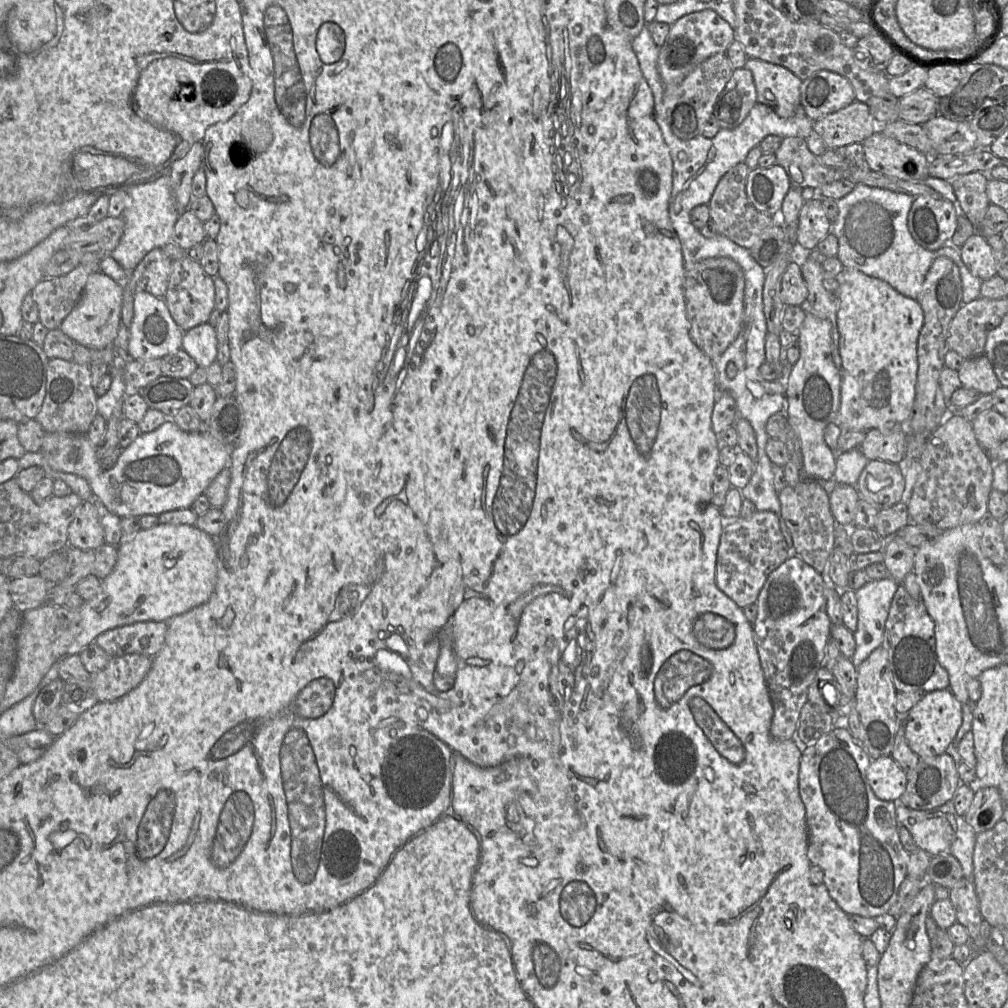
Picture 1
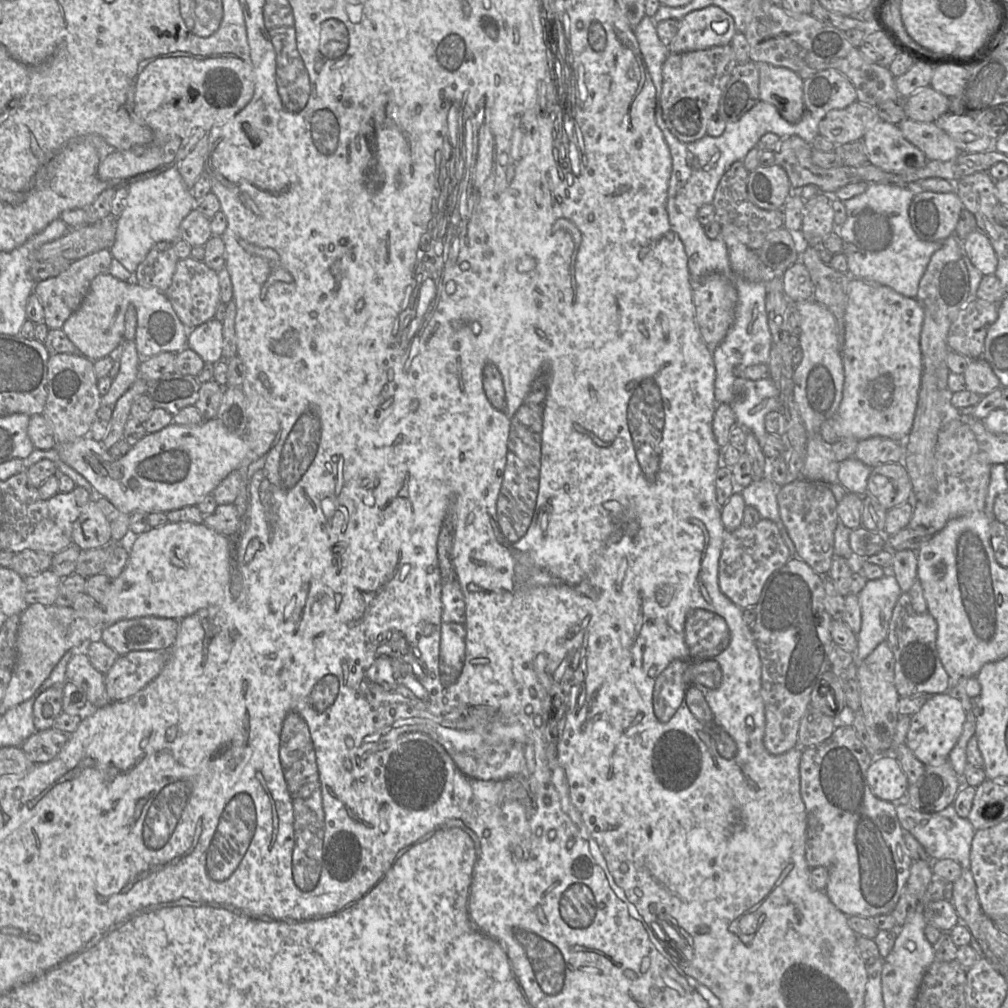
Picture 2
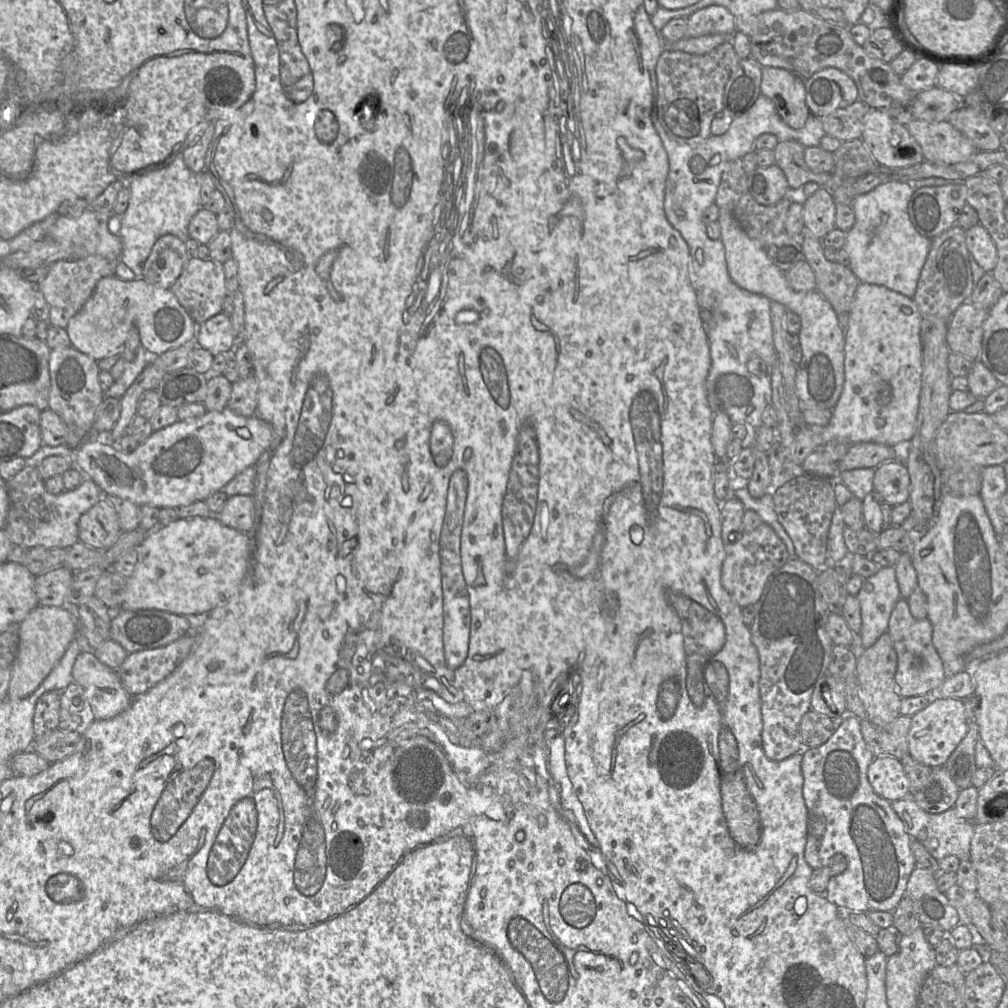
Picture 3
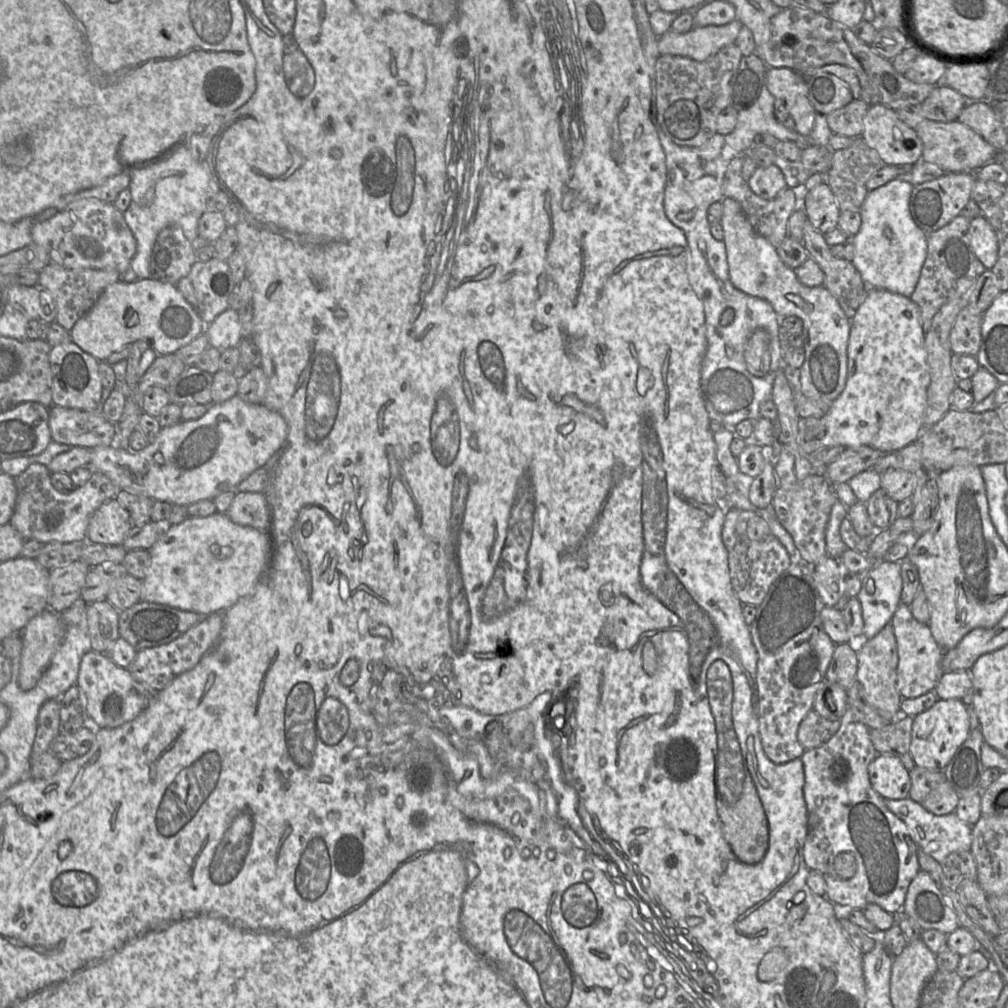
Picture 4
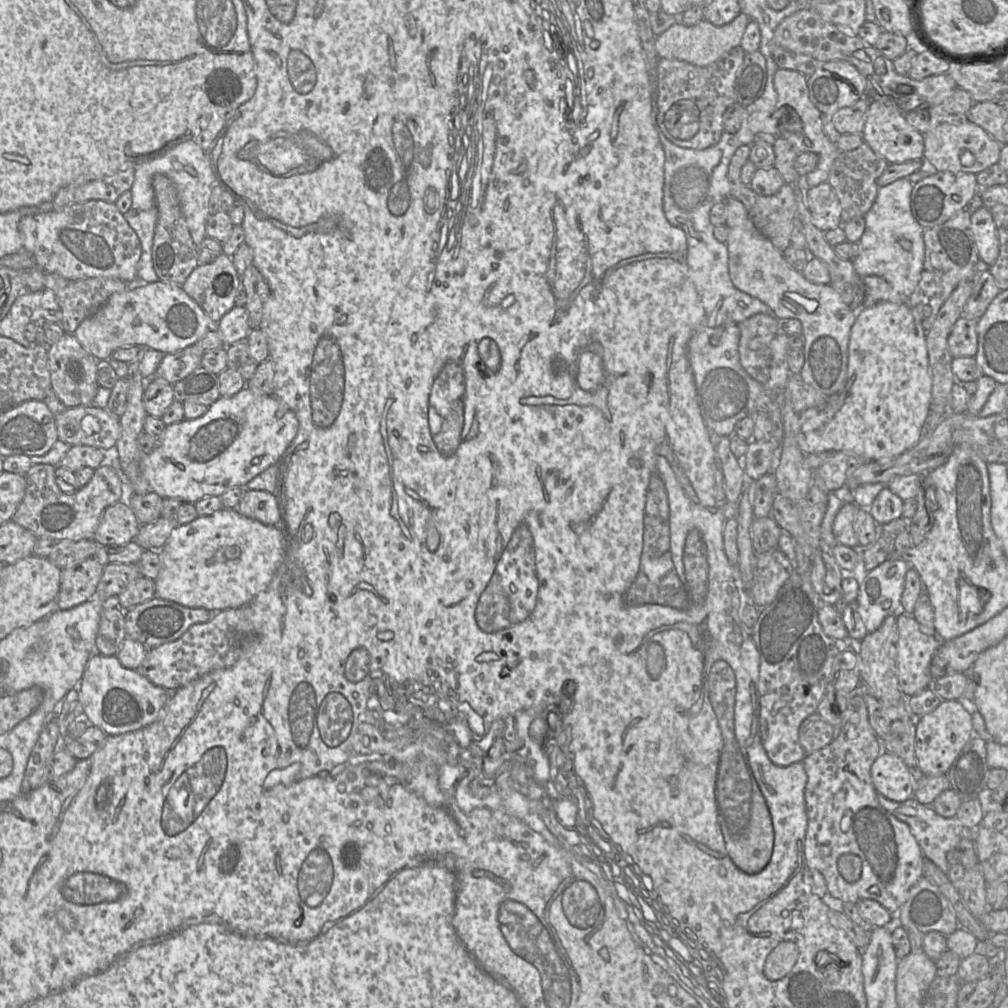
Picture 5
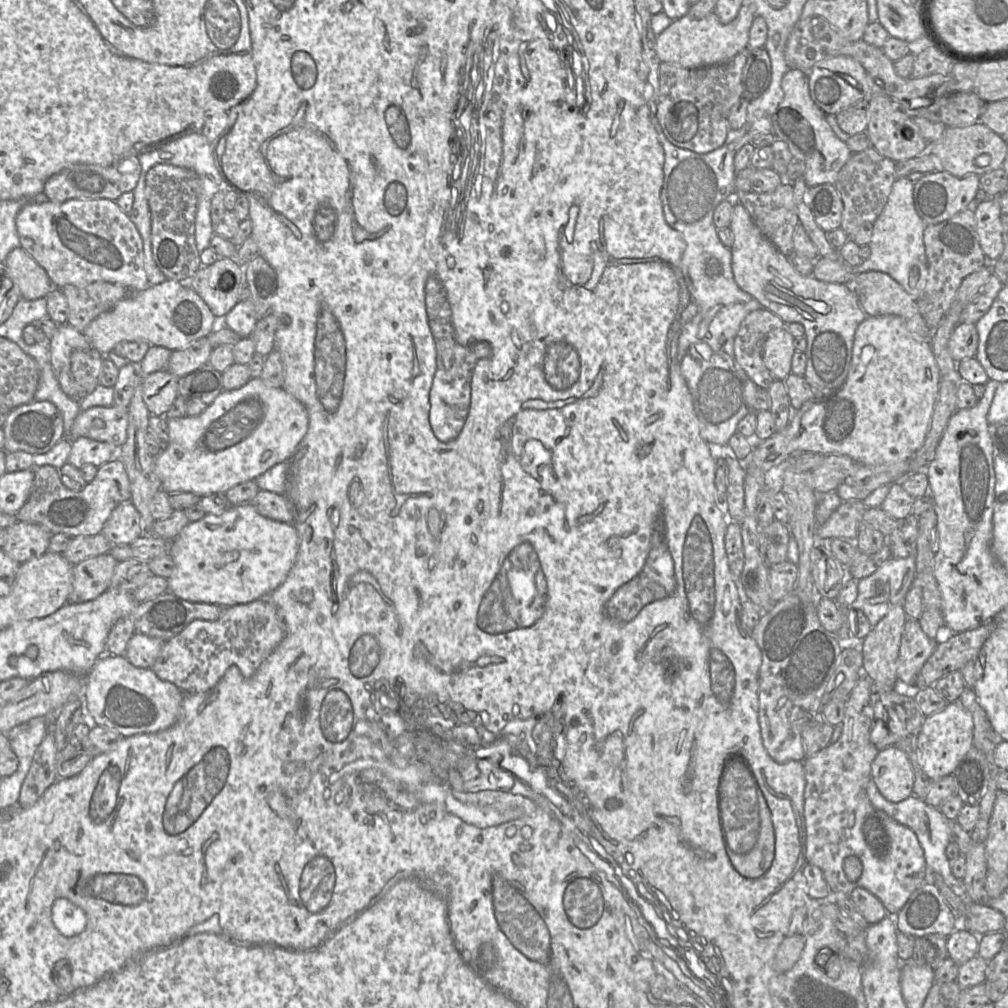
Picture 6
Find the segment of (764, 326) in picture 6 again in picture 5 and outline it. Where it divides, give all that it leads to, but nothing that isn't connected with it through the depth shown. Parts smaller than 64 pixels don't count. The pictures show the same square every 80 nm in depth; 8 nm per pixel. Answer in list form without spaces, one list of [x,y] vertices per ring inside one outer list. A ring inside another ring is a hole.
[[[755,314],[739,324],[738,352],[744,370],[766,385],[769,380],[770,342],[782,331],[782,321],[771,314]]]

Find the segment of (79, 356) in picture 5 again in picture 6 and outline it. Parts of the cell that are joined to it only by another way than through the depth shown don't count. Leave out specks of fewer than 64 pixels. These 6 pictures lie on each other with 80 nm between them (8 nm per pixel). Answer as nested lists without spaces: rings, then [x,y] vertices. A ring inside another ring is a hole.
[[[64,323],[58,324],[48,346],[53,372],[61,389],[67,396],[80,402],[89,393],[75,381],[70,356],[75,350],[89,350],[92,348],[90,343],[82,332]]]

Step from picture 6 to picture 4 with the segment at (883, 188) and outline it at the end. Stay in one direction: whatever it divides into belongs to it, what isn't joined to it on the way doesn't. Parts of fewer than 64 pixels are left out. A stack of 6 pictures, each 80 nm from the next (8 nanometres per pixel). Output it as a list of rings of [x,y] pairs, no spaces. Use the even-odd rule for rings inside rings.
[[[861,137],[854,138],[849,147],[833,151],[832,164],[826,174],[825,182],[832,190],[841,212],[859,212],[869,192],[866,186],[867,181],[883,166],[884,163],[878,154],[869,148]]]

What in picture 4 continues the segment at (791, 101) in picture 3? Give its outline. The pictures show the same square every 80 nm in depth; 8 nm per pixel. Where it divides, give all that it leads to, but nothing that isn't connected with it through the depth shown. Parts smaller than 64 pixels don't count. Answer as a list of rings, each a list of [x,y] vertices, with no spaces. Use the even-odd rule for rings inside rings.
[[[771,67],[766,73],[765,85],[775,98],[777,121],[808,137],[814,127],[816,110],[808,98],[806,78],[790,68]]]

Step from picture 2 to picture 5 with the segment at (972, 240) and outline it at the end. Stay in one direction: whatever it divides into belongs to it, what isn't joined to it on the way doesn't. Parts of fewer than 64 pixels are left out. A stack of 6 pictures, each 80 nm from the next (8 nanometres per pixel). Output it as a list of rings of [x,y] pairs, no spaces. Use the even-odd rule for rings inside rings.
[[[985,206],[971,215],[971,231],[979,258],[987,266],[993,265],[999,256],[1000,242],[992,214]]]

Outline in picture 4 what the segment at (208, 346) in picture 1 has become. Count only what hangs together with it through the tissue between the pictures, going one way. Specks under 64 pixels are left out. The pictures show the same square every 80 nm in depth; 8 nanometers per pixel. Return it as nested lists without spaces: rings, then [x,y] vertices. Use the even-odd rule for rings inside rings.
[[[227,309],[206,325],[202,334],[207,336],[210,346],[220,352],[237,347],[242,340],[238,311]]]

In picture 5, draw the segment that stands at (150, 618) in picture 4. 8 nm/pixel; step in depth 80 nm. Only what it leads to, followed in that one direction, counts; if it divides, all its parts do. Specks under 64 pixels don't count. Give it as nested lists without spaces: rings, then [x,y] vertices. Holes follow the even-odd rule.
[[[153,597],[128,610],[124,610],[127,637],[142,643],[147,649],[178,639],[193,624],[209,621],[216,612],[205,608],[191,608],[176,602]]]

